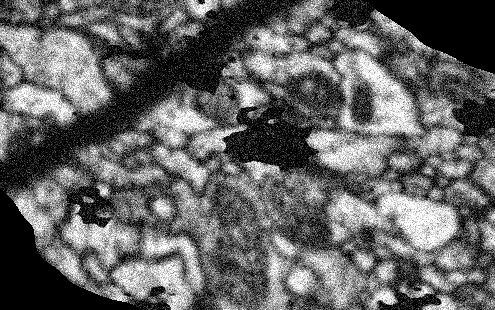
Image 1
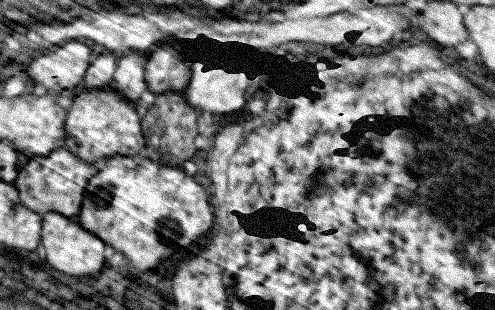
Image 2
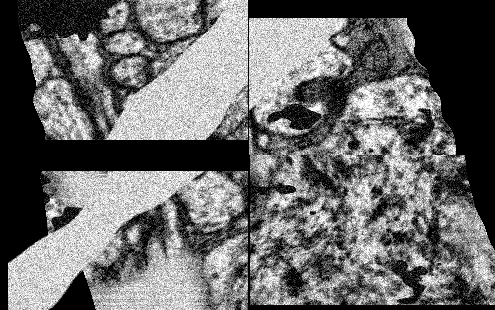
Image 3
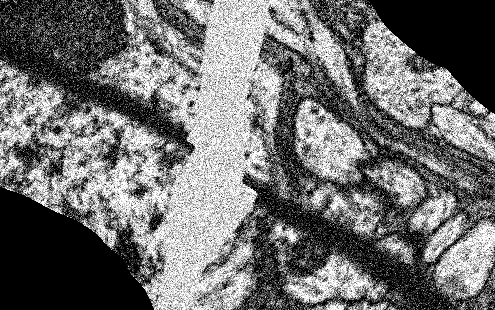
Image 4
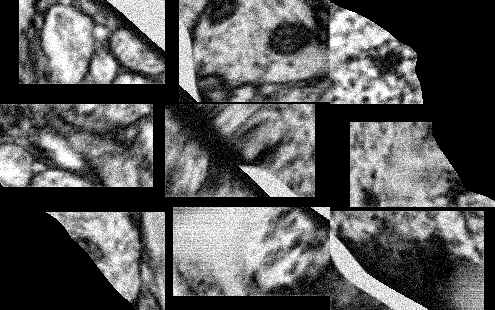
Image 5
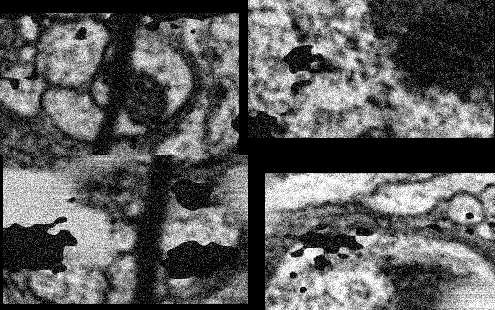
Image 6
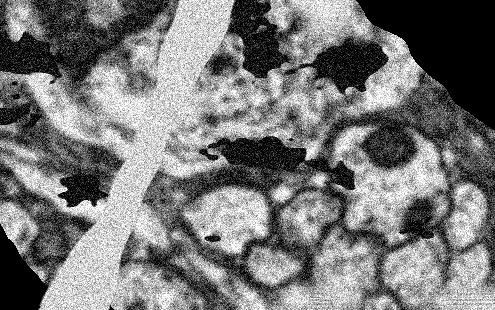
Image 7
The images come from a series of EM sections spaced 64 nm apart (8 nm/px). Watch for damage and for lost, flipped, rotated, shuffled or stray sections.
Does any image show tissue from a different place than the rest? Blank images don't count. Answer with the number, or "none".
1

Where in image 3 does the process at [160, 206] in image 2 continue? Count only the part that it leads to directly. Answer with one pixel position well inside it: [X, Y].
[295, 81]

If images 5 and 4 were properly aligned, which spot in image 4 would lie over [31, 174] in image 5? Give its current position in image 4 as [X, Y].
[431, 121]

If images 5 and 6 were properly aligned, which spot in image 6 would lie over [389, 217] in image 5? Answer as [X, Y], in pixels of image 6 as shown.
[369, 61]

